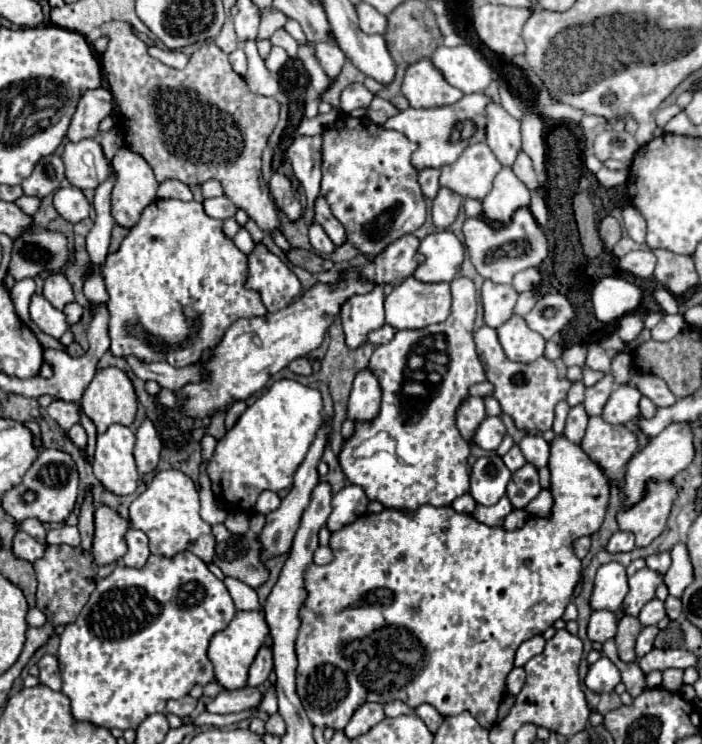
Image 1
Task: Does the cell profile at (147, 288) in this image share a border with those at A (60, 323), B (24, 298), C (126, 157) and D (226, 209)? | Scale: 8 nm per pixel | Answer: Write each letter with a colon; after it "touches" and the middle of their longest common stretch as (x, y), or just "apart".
A: apart
B: apart
C: touches (141, 213)
D: touches (209, 215)

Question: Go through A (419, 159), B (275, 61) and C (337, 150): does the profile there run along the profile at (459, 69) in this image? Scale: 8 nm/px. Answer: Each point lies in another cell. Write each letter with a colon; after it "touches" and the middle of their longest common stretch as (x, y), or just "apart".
A: touches (473, 93)
B: apart
C: apart

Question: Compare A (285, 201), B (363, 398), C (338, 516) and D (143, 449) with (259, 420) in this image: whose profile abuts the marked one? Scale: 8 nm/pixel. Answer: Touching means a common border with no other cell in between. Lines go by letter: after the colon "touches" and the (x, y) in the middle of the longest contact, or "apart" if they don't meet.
A: apart
B: apart
C: apart
D: apart

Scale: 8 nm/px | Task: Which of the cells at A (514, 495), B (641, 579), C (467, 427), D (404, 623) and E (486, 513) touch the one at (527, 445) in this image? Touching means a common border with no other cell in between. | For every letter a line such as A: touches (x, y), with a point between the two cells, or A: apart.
A: touches (533, 465)
B: apart
C: apart
D: touches (549, 454)
E: apart

